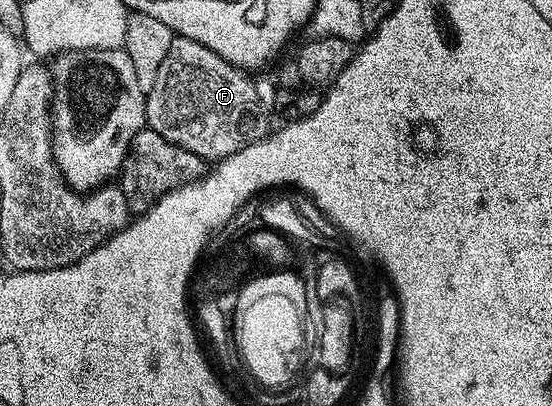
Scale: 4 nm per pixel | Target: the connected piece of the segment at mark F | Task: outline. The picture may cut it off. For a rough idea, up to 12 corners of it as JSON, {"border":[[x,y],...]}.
{"border":[[174,37],[147,126],[204,160],[270,133],[250,75]]}

